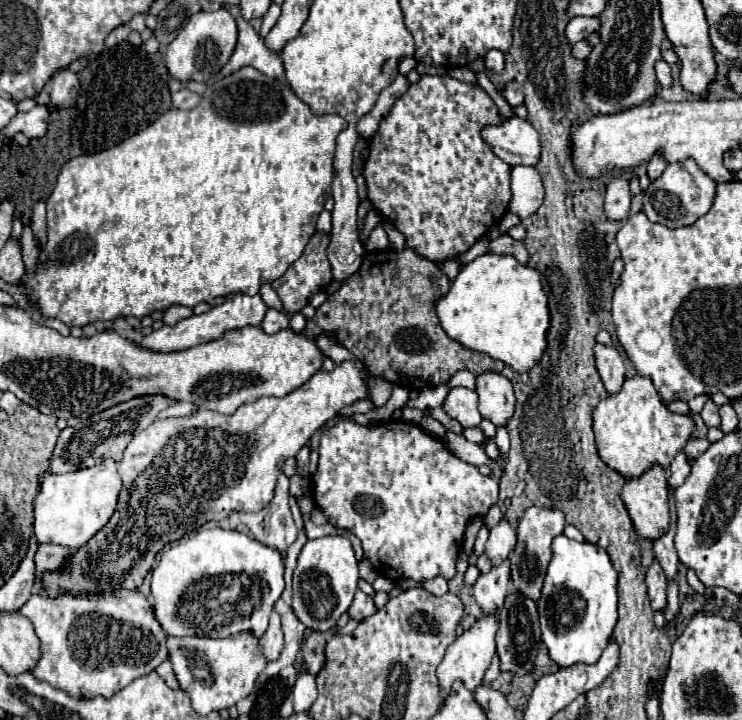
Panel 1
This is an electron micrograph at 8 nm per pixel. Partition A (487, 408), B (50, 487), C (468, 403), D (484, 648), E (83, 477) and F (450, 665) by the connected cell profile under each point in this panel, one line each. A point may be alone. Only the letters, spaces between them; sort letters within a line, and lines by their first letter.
A
B E
C
D F

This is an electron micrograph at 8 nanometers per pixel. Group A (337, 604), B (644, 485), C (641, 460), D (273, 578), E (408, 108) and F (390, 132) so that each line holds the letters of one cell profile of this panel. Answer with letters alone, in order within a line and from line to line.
A
B
C
D
E F

